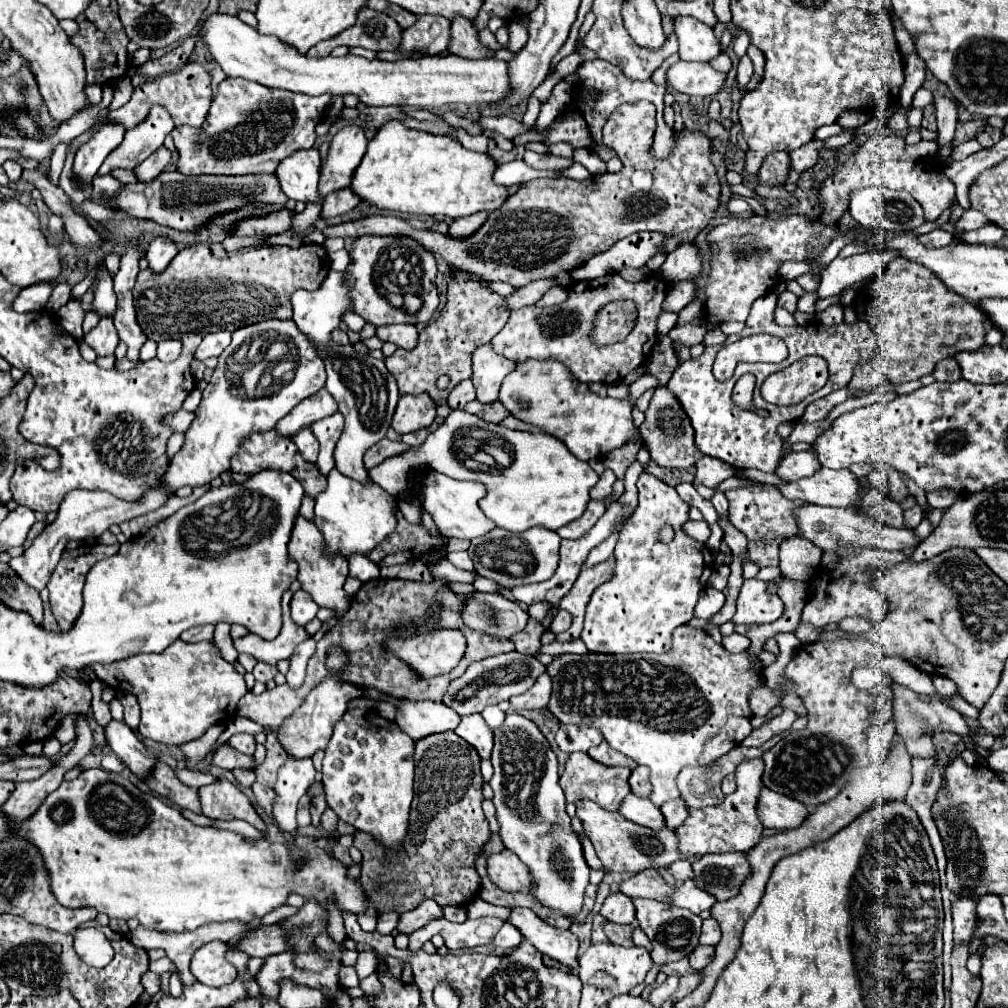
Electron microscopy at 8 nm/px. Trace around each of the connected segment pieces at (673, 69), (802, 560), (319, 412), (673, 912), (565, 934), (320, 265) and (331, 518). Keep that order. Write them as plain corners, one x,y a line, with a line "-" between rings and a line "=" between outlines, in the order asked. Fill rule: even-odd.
677,61
667,69
667,83
679,93
713,97
725,83
725,75
715,71
709,63
=
787,537
779,547
781,571
787,579
807,581
819,567
819,547
805,537
=
321,389
319,393
303,399
295,407
295,411
291,411
283,419
279,419
279,423
275,425
275,431
283,437
293,437
303,427
309,427
311,423
315,423
327,415
333,415
335,411
337,411
337,407
331,399
331,393
327,389
=
633,899
635,903
635,909
637,909
637,921
639,921
639,927
643,927
643,931
647,933
647,937
651,939
653,943
653,951
651,951
651,957
655,961
655,967
647,973
645,977
645,985
651,985
655,981
655,975
659,971
659,967
663,963
669,963
669,961
677,961
677,959
683,959
687,957
697,945
699,945
699,933
701,933
701,917
699,915
693,915
691,911
687,909
679,909
679,907
671,907
667,903
659,903
659,901
653,901
653,899
=
515,907
511,909
511,915
507,923
515,925
521,935
535,945
543,955
549,955
551,959
557,959
573,969
577,973
577,947
579,941
571,931
555,929
547,923
543,923
531,909
=
209,245
181,249
167,271
155,275
145,269
137,275
133,289
135,309
143,333
153,341
181,339
187,333
207,335
213,331
235,331
263,319
291,319
291,295
297,289
315,289
331,269
323,245
259,247
217,259
=
331,469
327,475
327,487
315,497
315,517
313,523
323,533
323,553
327,557
369,555
377,545
381,545
397,527
397,497
387,493
375,481
359,483
351,477
341,475

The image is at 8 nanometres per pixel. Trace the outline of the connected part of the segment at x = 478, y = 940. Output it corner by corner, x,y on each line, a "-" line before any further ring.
481,917
481,919
467,919
463,923
451,923
447,919
433,919
419,931
413,931
409,935
409,947
419,949
425,941
429,941
433,935
441,935
445,939
445,945
449,949
467,949
477,945
487,945
493,941
497,931
503,927
503,919
499,917

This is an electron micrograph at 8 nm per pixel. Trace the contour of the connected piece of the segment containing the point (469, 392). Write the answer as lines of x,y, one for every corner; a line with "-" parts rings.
465,379
463,383
459,383
451,393
449,393
449,397
447,397
447,403
449,403
449,407
459,407
459,409
463,409
469,401
473,401
475,399
475,387
473,387
473,383
471,383
471,379

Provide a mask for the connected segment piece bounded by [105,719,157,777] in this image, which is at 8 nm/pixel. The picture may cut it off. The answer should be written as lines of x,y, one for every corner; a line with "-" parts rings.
111,719
105,725
105,739
107,745
117,753
117,757
137,775
145,777
153,763
157,763
155,755
145,749
145,745
139,741
139,737
125,725
125,721

